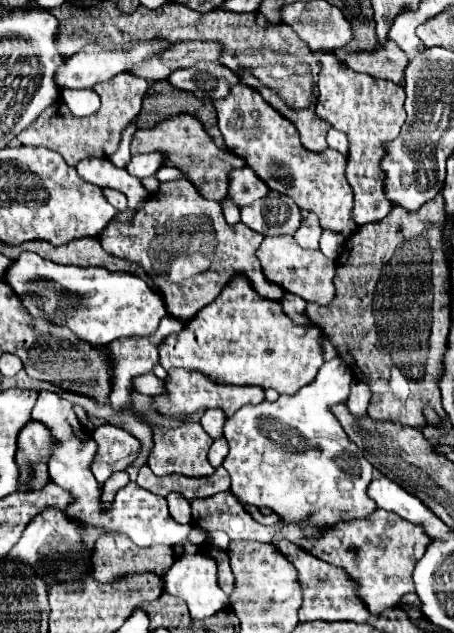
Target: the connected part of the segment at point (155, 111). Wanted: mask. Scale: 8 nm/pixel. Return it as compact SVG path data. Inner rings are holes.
M166 80L150 86L150 90L142 102L142 110L136 116L136 126L152 128L154 122L160 122L160 120L180 114L180 112L188 112L188 114L200 118L200 122L204 124L204 128L212 136L212 140L218 144L218 148L226 150L222 134L216 124L216 112L214 112L212 100L208 100L208 102L198 100L192 92L182 92L178 88L172 88L172 84Z

